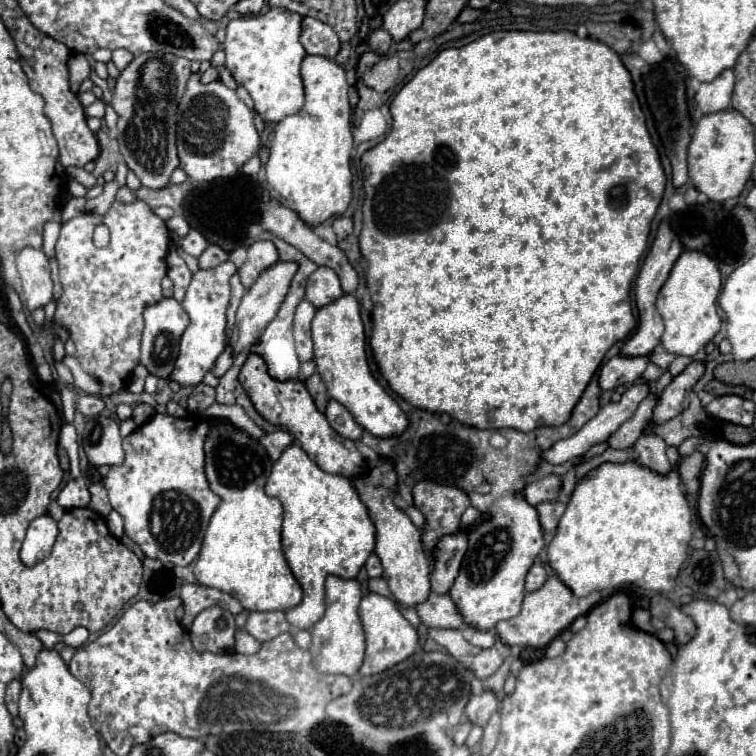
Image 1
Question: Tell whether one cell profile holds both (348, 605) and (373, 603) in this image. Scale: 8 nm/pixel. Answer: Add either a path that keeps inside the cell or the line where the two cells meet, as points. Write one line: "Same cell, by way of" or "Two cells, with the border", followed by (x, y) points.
Two cells, with the border (359, 677), (359, 671), (362, 667), (365, 658), (365, 632), (362, 626), (362, 621), (360, 620), (358, 610), (360, 602), (362, 601), (364, 595)

